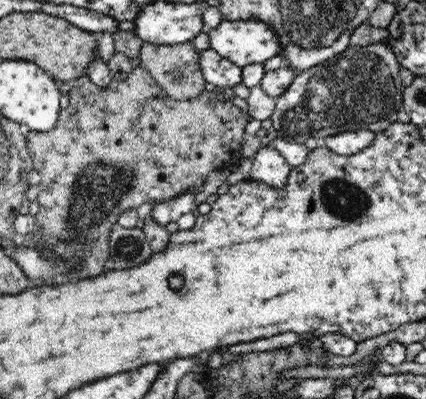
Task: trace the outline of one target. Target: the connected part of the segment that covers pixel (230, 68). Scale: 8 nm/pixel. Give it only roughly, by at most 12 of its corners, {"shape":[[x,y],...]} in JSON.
{"shape":[[214,49],[199,51],[204,81],[217,88],[242,84],[242,68]]}

